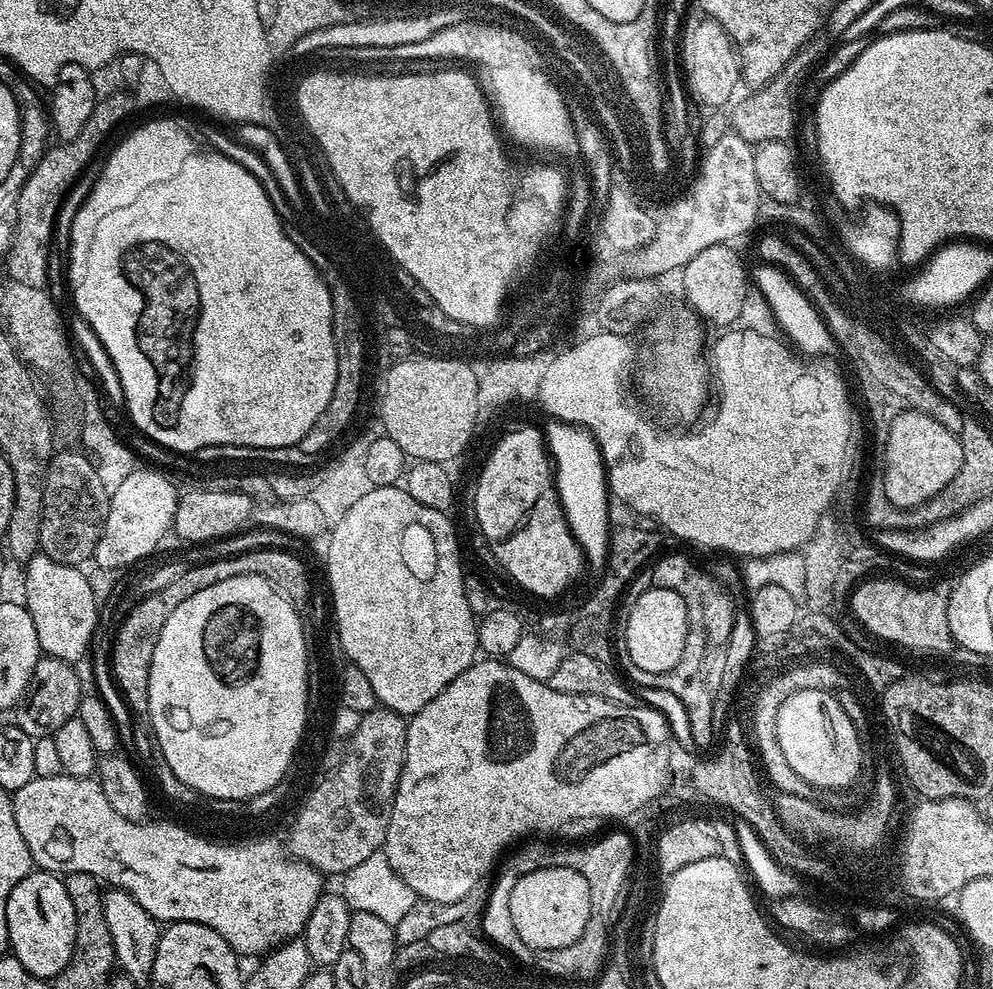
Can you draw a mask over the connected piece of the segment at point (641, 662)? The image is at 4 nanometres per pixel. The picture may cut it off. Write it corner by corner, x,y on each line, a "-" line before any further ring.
648,586
648,589
645,590
644,593
641,594
640,597
637,598
636,601
632,604
632,609
628,612
628,625
624,628
624,644
628,647
628,656
632,659
630,662
632,668
641,668
643,672
669,672
674,665
680,661
682,658
682,654
684,653
684,646
688,642
688,607
686,606
686,602
684,599
679,596
678,593
675,592
672,588
658,588
655,586

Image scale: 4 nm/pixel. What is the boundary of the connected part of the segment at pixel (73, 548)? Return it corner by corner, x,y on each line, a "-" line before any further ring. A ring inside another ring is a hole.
57,451
51,458
48,473
45,476
45,490
42,498
42,522
39,551
54,558
54,562
83,565
83,560
91,561
96,555
100,535
104,533
104,523
108,517
109,489
105,481
100,480
97,465
83,456
83,451

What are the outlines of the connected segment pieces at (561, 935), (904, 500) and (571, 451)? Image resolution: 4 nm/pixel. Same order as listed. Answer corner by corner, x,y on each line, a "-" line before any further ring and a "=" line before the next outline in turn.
539,868
514,882
514,890
510,890
510,922
514,922
514,930
518,930
518,938
527,948
541,952
555,948
568,948
578,938
582,938
586,930
586,922
590,918
590,886
582,874
569,868
=
924,412
898,414
882,447
885,494
896,508
916,508
951,482
962,466
962,450
955,431
948,431
=
552,422
546,428
546,447
554,461
554,479
560,494
560,505
568,517
568,525
576,535
585,561
589,565
593,564
597,570
603,569
608,558
610,489
600,447
591,432
563,422

